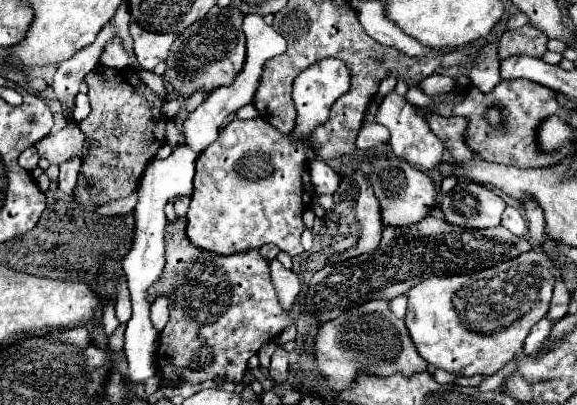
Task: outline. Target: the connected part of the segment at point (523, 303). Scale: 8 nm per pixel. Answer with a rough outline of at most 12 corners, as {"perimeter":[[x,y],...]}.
{"perimeter":[[542,249],[408,291],[428,365],[494,375],[546,317]]}

